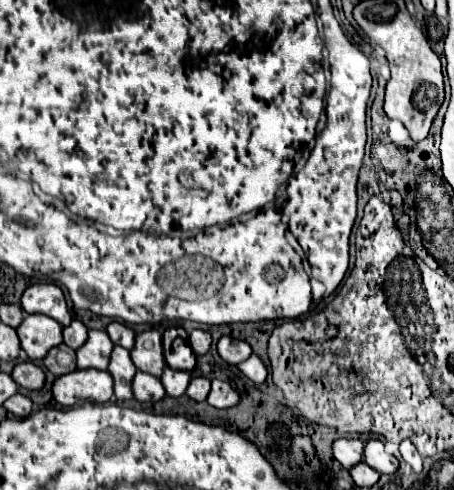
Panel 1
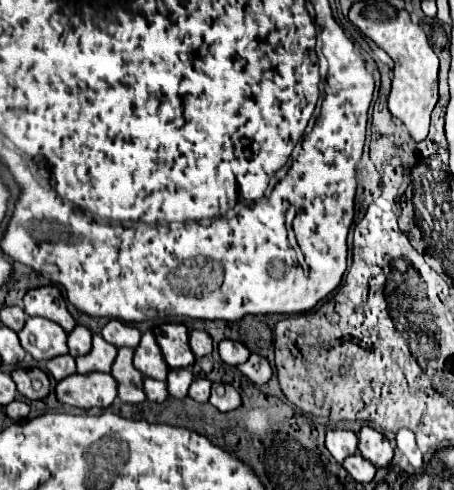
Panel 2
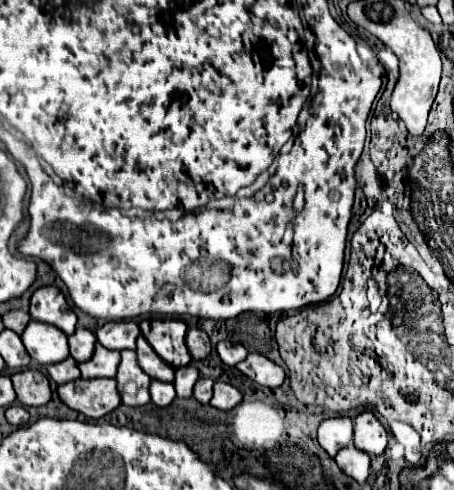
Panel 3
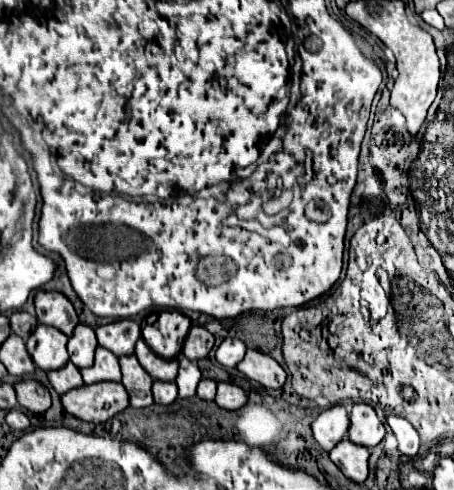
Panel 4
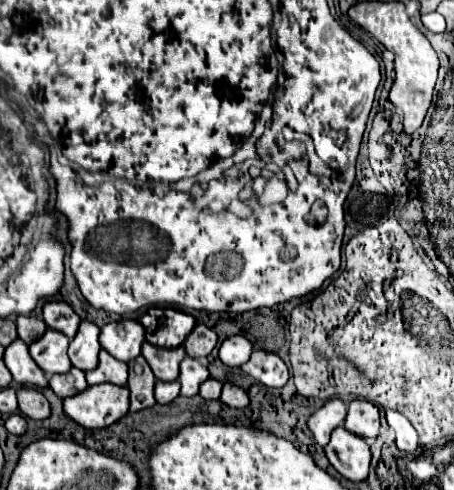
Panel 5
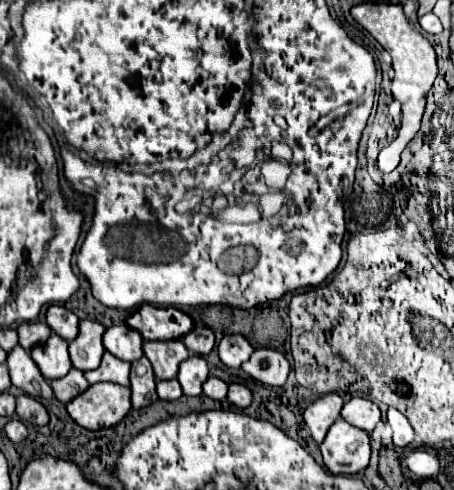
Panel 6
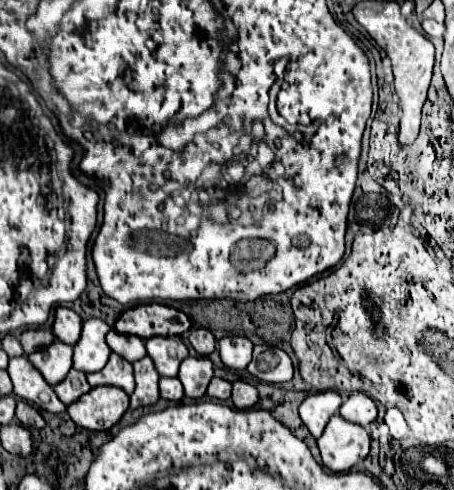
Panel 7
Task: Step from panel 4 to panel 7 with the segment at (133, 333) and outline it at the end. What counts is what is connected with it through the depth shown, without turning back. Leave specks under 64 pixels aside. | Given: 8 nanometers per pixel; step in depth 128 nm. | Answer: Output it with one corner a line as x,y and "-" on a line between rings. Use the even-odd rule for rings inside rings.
110,330
106,336
106,342
112,348
112,352
120,354
128,362
136,362
136,360
146,356
144,340
140,340
138,336
128,336
128,334
120,334
120,332

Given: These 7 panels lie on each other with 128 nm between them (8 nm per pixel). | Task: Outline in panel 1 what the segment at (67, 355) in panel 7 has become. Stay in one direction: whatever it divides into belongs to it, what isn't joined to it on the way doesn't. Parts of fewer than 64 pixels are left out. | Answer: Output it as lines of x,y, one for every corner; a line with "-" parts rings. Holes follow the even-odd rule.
28,314
16,332
30,360
44,358
50,348
62,342
62,326
44,314

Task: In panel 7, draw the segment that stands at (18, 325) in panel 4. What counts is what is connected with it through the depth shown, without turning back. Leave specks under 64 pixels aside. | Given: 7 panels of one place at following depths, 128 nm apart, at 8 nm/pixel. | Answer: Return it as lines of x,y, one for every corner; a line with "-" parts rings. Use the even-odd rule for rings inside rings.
28,328
20,334
20,344
26,354
32,354
38,348
44,348
54,342
54,334
44,328

